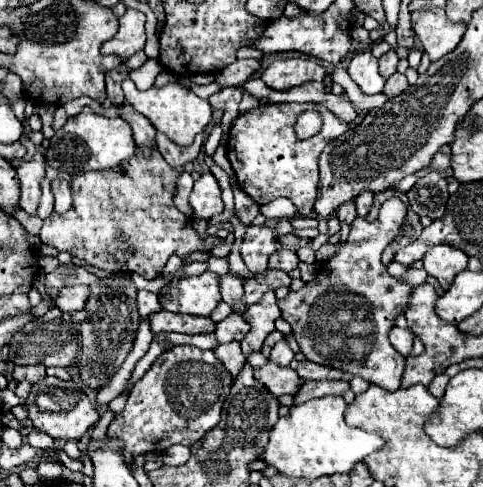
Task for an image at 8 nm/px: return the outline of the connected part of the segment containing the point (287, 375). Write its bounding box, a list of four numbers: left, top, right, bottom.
[255,362,301,398]

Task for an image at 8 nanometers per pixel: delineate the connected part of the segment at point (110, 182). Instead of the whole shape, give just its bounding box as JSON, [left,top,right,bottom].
[39,148,225,278]

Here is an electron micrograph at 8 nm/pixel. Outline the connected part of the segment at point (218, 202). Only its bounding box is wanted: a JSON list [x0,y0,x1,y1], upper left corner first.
[189,172,223,220]

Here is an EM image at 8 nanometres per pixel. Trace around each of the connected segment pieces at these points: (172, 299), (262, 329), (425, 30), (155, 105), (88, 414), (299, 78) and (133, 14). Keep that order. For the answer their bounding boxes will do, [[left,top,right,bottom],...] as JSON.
[[161,272,221,316],[241,292,281,356],[411,8,467,60],[123,80,211,144],[25,376,99,440],[261,56,325,90],[103,8,145,60]]

